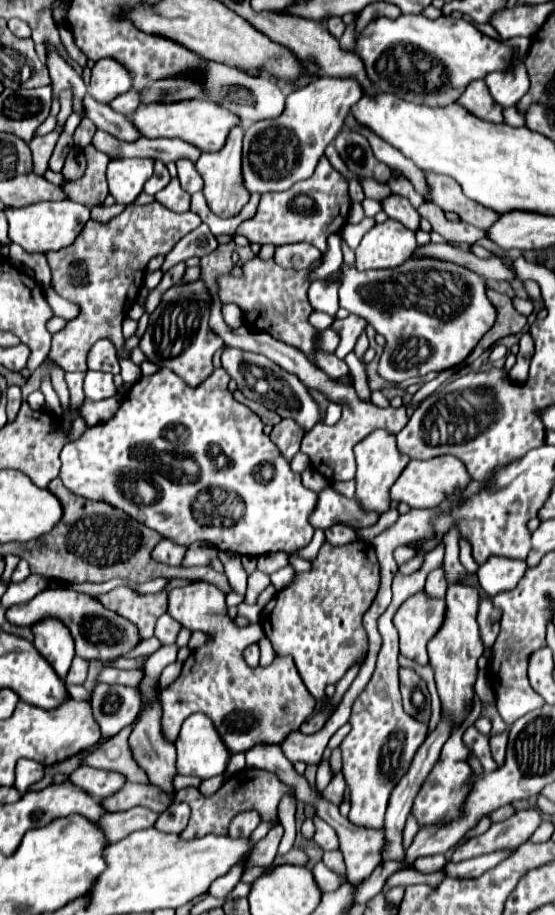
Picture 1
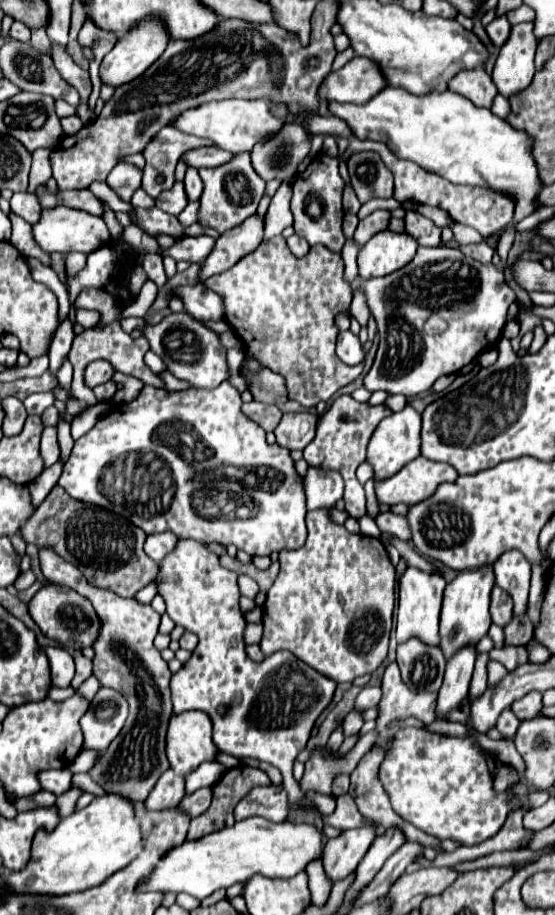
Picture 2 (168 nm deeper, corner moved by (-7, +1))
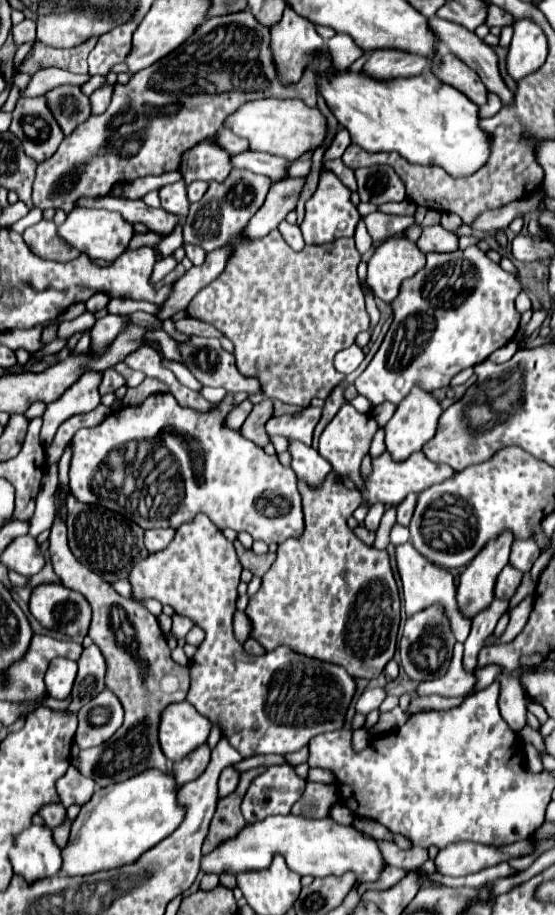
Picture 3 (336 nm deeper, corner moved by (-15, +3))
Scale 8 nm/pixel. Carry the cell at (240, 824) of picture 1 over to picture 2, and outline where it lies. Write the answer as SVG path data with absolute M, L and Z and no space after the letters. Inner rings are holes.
M255 787L239 805L235 807L235 821L247 817L263 817L267 821L279 823L287 819L287 793L283 787Z

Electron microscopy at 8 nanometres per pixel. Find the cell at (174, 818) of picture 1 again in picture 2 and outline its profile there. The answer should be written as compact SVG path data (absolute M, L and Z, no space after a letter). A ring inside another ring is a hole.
M203 787L197 789L193 795L185 795L183 801L177 805L177 809L193 819L199 817L209 807L209 803L211 803L211 787Z

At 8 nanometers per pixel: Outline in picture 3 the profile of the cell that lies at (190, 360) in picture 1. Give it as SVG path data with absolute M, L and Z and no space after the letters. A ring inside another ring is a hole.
M191 337L191 343L183 343L183 345L179 345L179 349L181 349L181 355L183 355L185 367L195 375L195 379L201 385L205 385L205 387L223 387L229 393L239 393L239 391L245 391L249 395L261 393L259 381L255 377L245 377L245 375L239 373L239 369L235 367L235 357L219 345L219 339Z

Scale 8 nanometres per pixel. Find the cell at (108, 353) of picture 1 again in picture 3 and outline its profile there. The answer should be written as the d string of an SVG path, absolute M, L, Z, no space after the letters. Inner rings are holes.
M83 375L71 391L65 391L55 403L49 403L43 413L43 427L39 433L39 439L43 445L51 443L57 427L67 421L73 415L89 413L99 405L99 377L101 375Z

